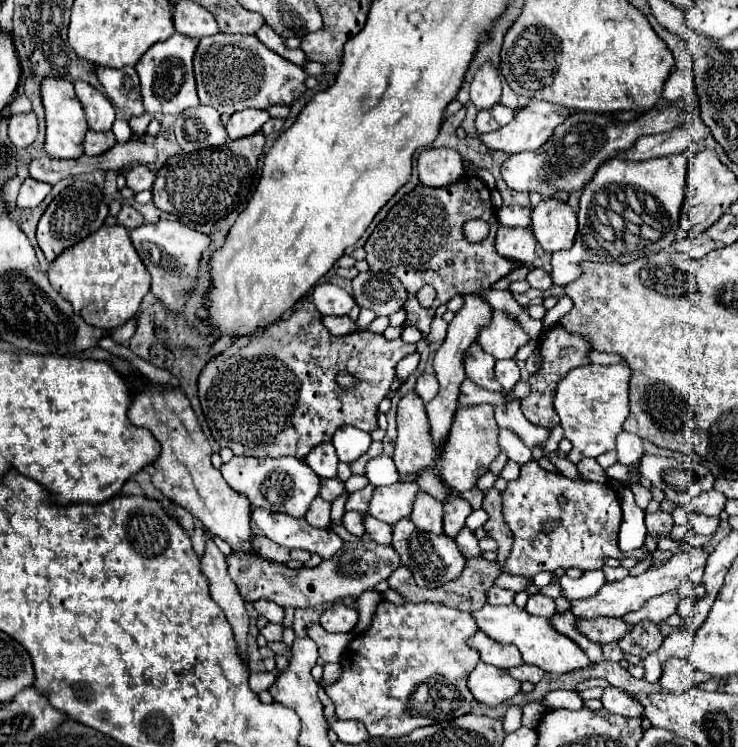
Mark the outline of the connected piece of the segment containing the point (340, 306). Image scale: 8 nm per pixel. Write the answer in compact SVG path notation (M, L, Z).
M331 283L315 285L311 297L321 315L349 315L355 307L355 299L345 289Z

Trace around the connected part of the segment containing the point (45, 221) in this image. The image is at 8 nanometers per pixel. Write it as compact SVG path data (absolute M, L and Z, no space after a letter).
M79 181L79 183L73 183L71 187L63 189L51 201L51 205L45 209L45 213L37 225L37 243L39 243L41 251L45 253L47 261L53 261L61 251L75 245L81 239L85 239L87 235L95 233L103 225L107 213L109 213L109 209L107 209L107 203L105 203L99 187Z

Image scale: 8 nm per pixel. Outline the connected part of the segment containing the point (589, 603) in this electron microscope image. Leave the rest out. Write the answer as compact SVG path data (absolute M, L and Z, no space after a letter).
M685 547L683 553L673 555L665 565L651 567L649 571L645 571L645 573L641 573L641 575L637 575L637 577L627 575L627 577L621 579L621 581L605 583L593 597L571 601L571 609L569 609L569 611L571 611L577 619L623 617L625 613L639 611L647 599L675 591L675 587L677 587L679 583L691 581L691 583L693 583L693 589L695 589L695 587L703 581L705 561L707 561L707 553L705 553L703 549L697 549L697 547Z

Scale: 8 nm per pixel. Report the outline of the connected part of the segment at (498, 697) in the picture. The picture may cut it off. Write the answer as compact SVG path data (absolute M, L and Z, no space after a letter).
M481 661L471 671L467 679L467 687L477 703L487 707L497 707L503 701L509 701L511 697L515 697L519 693L521 683L513 679L507 671Z

